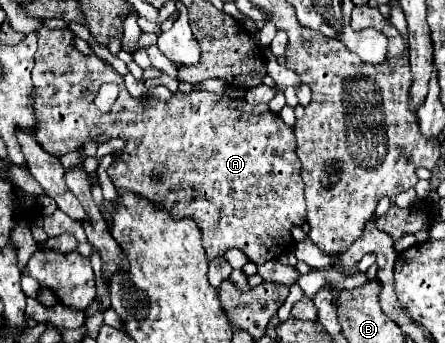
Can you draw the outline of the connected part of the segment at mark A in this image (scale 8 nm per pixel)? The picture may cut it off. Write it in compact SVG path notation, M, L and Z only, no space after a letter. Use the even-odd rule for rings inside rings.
M38 29L38 51L36 65L32 69L34 83L34 113L36 127L34 139L48 151L50 155L62 155L74 151L88 143L90 139L98 139L100 143L110 137L126 137L128 145L124 151L118 151L116 163L108 169L116 187L140 191L142 197L152 199L166 205L166 209L178 217L194 217L202 235L204 249L208 261L224 255L230 247L242 249L250 261L256 265L266 263L282 253L290 251L292 235L290 229L294 225L302 225L306 219L306 203L304 203L304 181L300 179L300 159L296 159L296 139L292 127L284 125L284 121L268 109L268 105L248 105L242 99L232 99L228 95L216 95L208 91L192 91L192 93L174 93L170 101L158 101L150 97L134 99L126 87L124 79L96 55L82 55L74 47L76 35L70 29ZM102 83L120 85L120 95L114 101L114 109L102 113L94 105L94 97Z

